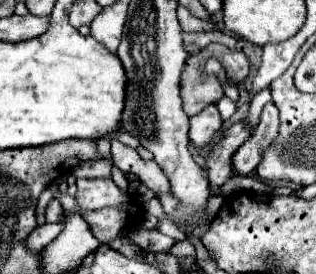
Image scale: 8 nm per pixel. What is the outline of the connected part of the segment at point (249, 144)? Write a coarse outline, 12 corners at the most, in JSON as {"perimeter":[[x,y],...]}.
{"perimeter":[[266,103],[252,137],[234,157],[236,173],[256,169],[280,127],[278,109]]}

